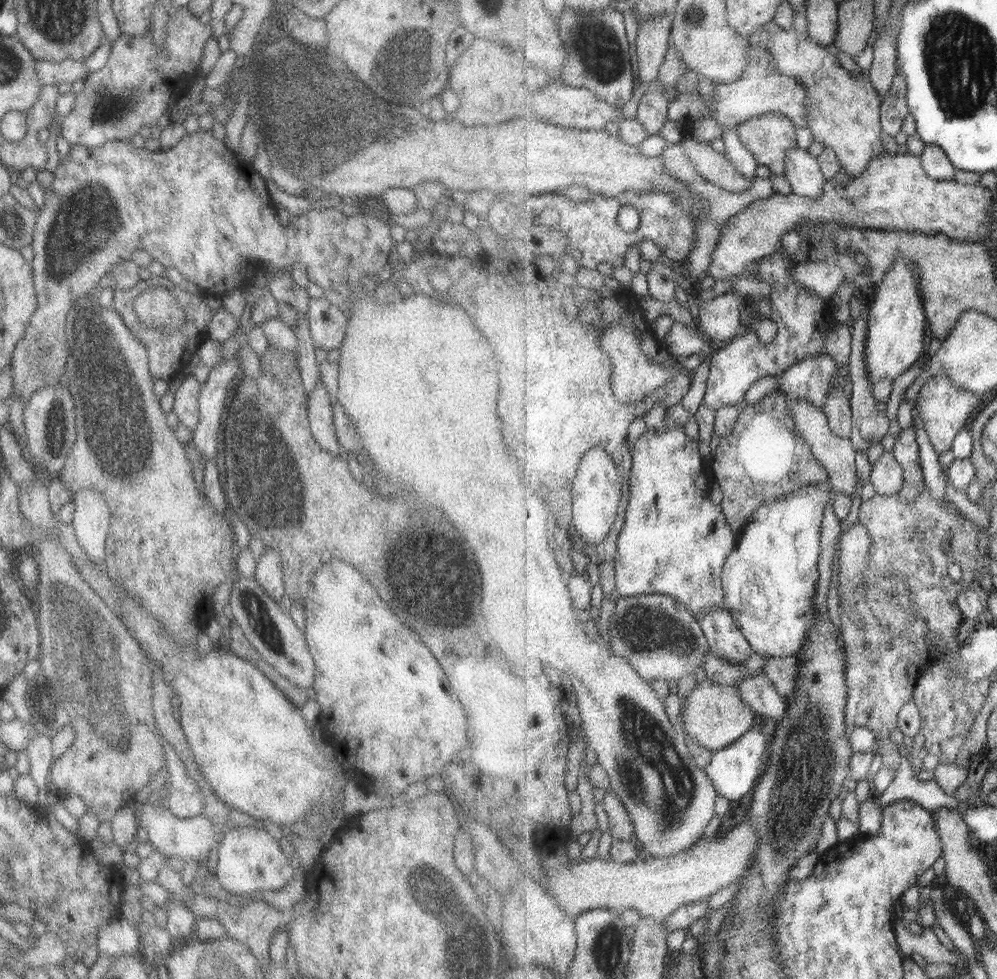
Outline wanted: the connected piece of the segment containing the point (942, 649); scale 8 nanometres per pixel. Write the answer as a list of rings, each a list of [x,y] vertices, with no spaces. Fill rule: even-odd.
[[[925,484],[925,488],[918,494],[916,501],[904,501],[899,494],[893,496],[877,494],[871,500],[862,501],[859,508],[858,522],[868,527],[874,538],[874,545],[868,554],[869,562],[867,562],[867,567],[870,569],[863,572],[863,580],[859,582],[859,586],[857,586],[857,590],[855,590],[855,611],[859,611],[859,613],[863,615],[862,620],[865,620],[865,628],[861,628],[861,626],[855,622],[855,619],[847,618],[847,610],[840,607],[840,631],[842,632],[843,652],[846,654],[846,677],[850,690],[850,698],[848,699],[846,707],[846,723],[852,727],[863,726],[874,730],[876,732],[877,742],[882,745],[881,758],[884,766],[894,768],[897,772],[903,758],[902,751],[897,749],[897,745],[889,738],[889,734],[891,734],[893,728],[899,724],[899,712],[901,712],[901,708],[903,708],[905,703],[909,702],[911,698],[913,699],[913,692],[915,692],[915,686],[917,686],[919,677],[940,660],[944,660],[944,662],[950,666],[950,672],[954,672],[958,678],[965,678],[965,676],[967,676],[967,670],[969,670],[969,668],[967,668],[967,664],[961,664],[961,662],[959,662],[959,654],[957,654],[957,652],[959,652],[959,630],[964,620],[961,615],[961,610],[959,610],[959,606],[957,606],[957,596],[959,596],[959,593],[965,591],[966,588],[977,587],[975,583],[975,571],[979,565],[979,560],[977,560],[979,558],[979,536],[977,536],[977,534],[979,534],[979,528],[975,523],[971,522],[970,519],[963,516],[963,513],[953,505],[948,505],[943,501],[940,502],[931,492],[927,484]],[[949,542],[951,542],[951,549],[946,550],[944,546],[949,544]],[[953,564],[961,564],[963,578],[960,581],[955,581],[950,576],[950,567]]]

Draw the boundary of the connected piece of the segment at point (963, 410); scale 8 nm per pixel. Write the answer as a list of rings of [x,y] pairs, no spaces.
[[[940,374],[922,386],[917,401],[918,411],[924,418],[925,430],[936,451],[942,453],[951,450],[955,437],[969,422],[969,418],[975,416],[975,408],[981,402],[981,396],[965,388],[959,388],[946,374]]]

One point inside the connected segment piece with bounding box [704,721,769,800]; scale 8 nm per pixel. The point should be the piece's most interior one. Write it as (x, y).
(735, 771)

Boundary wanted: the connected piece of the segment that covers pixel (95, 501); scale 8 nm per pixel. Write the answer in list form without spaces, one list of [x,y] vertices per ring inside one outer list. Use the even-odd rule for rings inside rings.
[[[91,489],[72,493],[71,525],[77,544],[93,564],[104,565],[104,544],[110,523],[106,502]]]

